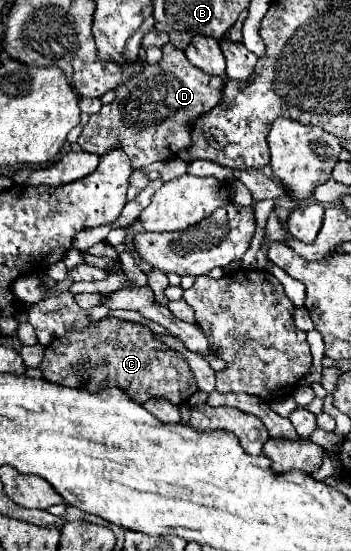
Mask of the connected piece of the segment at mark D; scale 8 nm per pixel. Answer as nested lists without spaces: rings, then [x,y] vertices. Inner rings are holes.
[[[170,42],[162,48],[164,56],[156,64],[146,64],[140,76],[132,76],[128,84],[114,88],[116,98],[112,104],[100,108],[92,114],[84,126],[78,144],[84,152],[106,154],[112,148],[120,148],[128,154],[134,168],[144,168],[154,162],[172,160],[180,150],[190,144],[188,122],[212,110],[222,98],[224,78],[208,76],[188,64],[182,50],[174,48]]]

